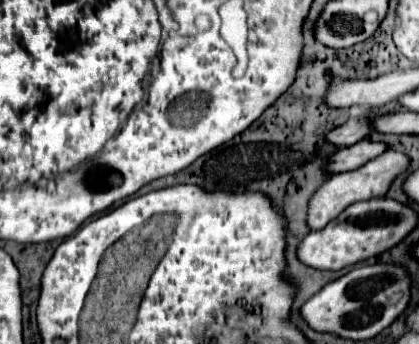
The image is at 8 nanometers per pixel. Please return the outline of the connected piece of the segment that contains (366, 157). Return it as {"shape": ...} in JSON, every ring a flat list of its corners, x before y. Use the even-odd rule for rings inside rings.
{"shape":[[361,140,353,146,347,146,347,148,341,148,333,158,331,162,327,164,327,170,329,172,347,172,347,170,355,170,359,166,363,166,365,162,377,158,379,154,383,154,387,150,387,144,385,142,371,142,371,140]]}

